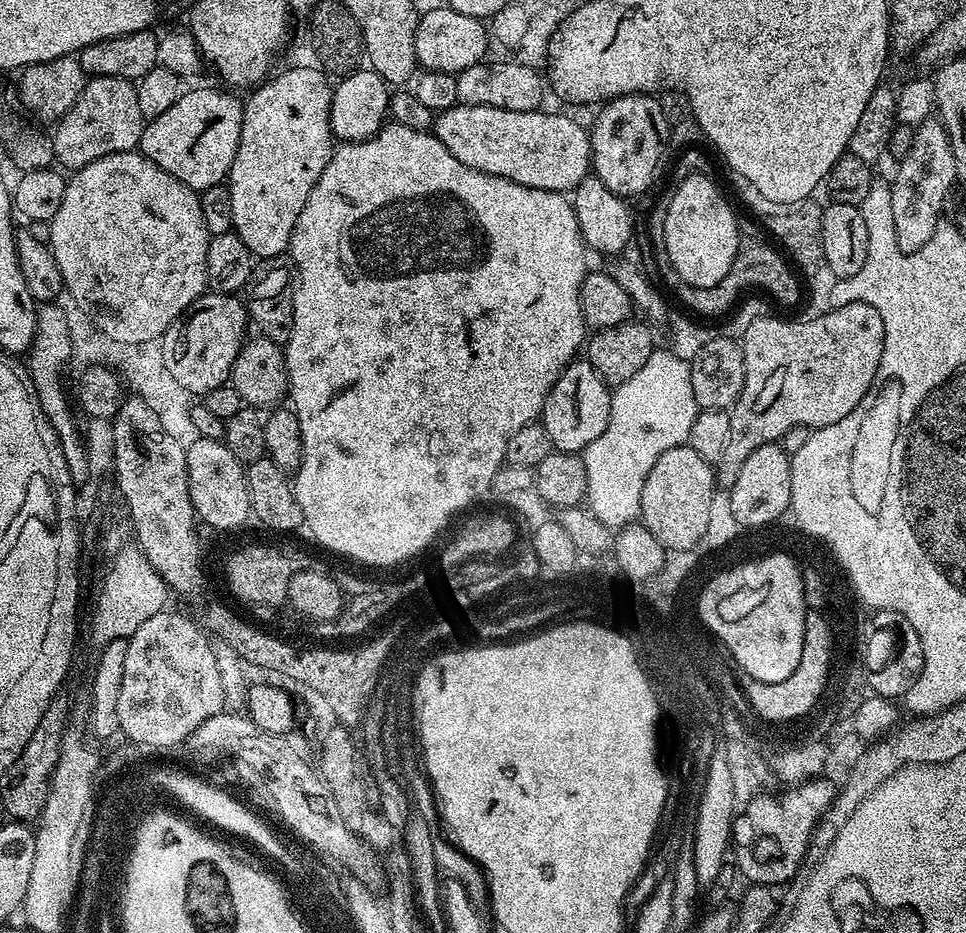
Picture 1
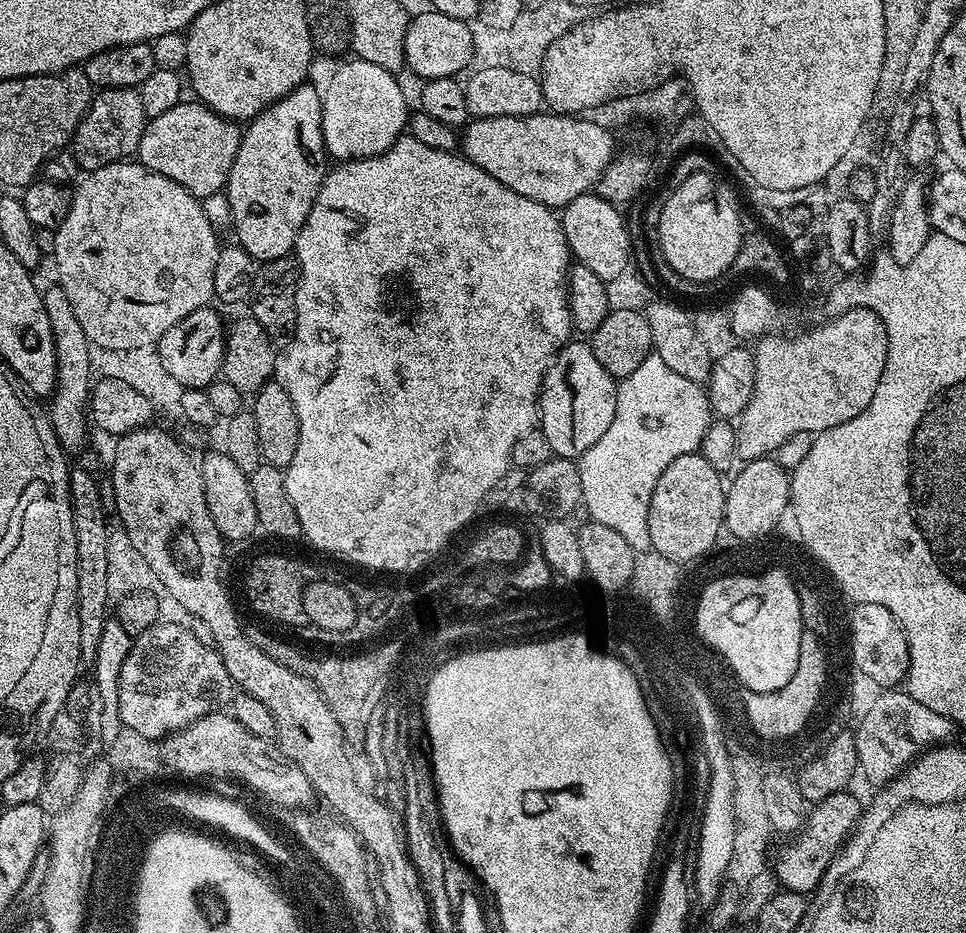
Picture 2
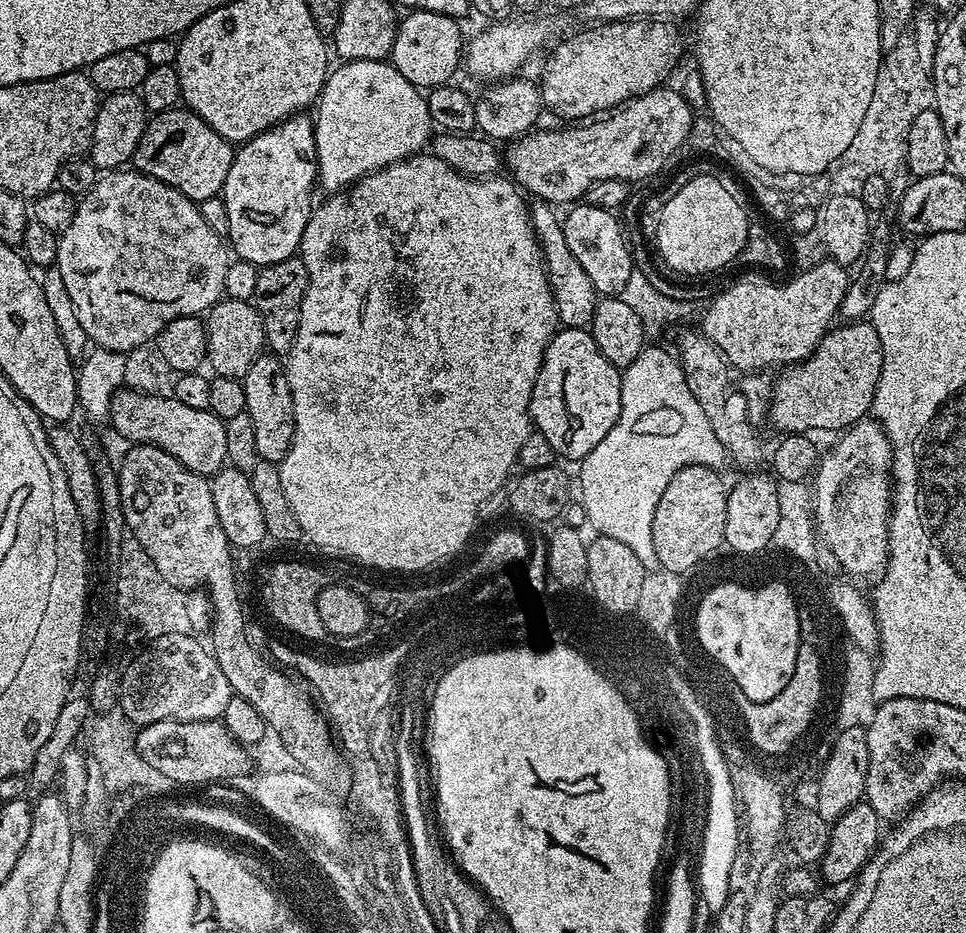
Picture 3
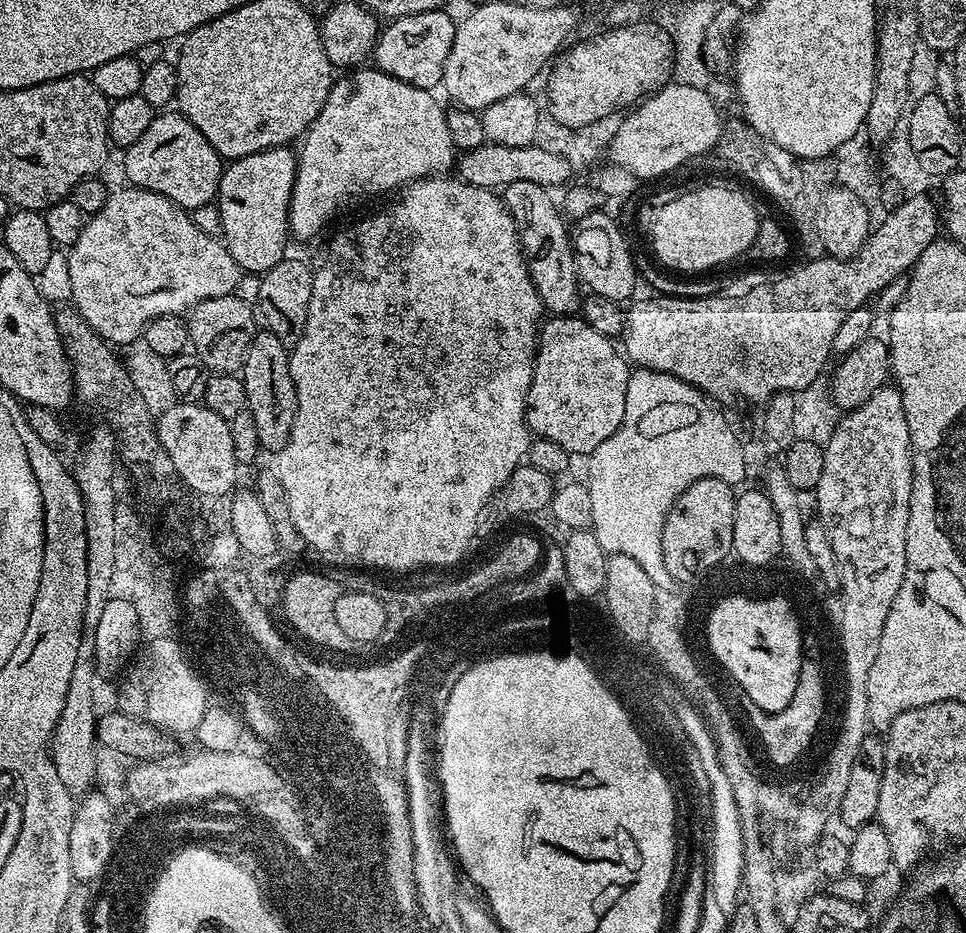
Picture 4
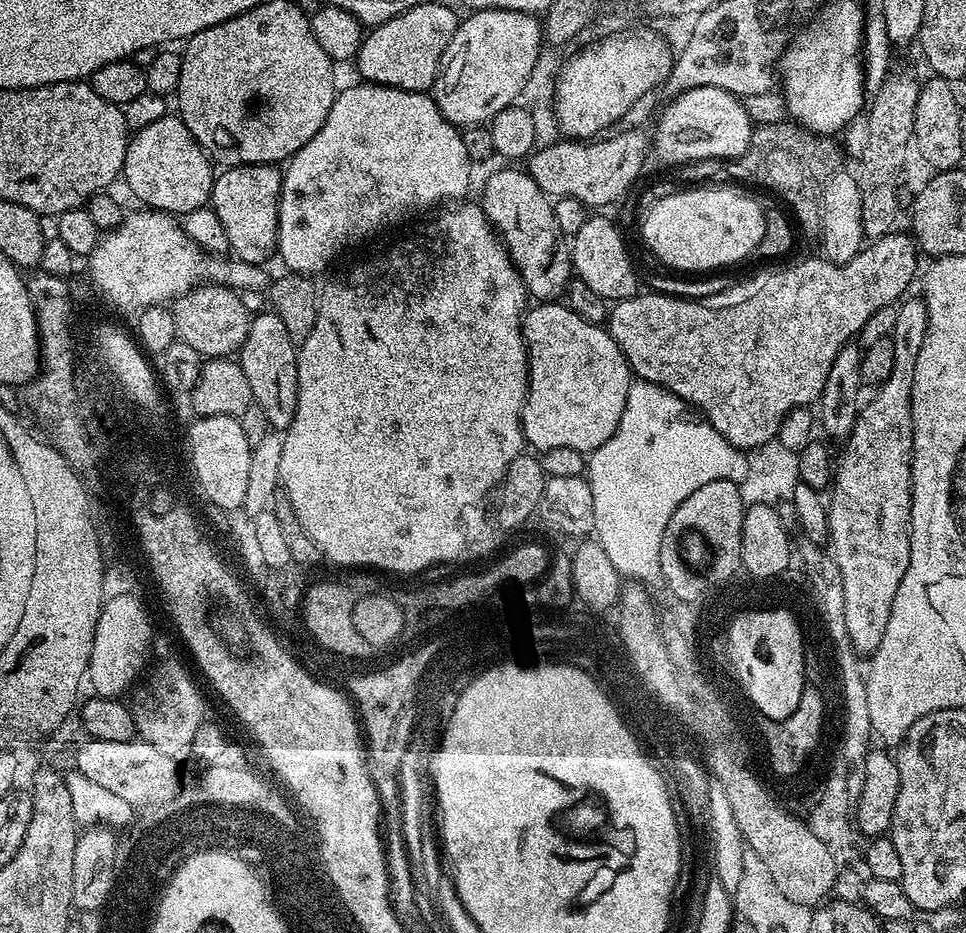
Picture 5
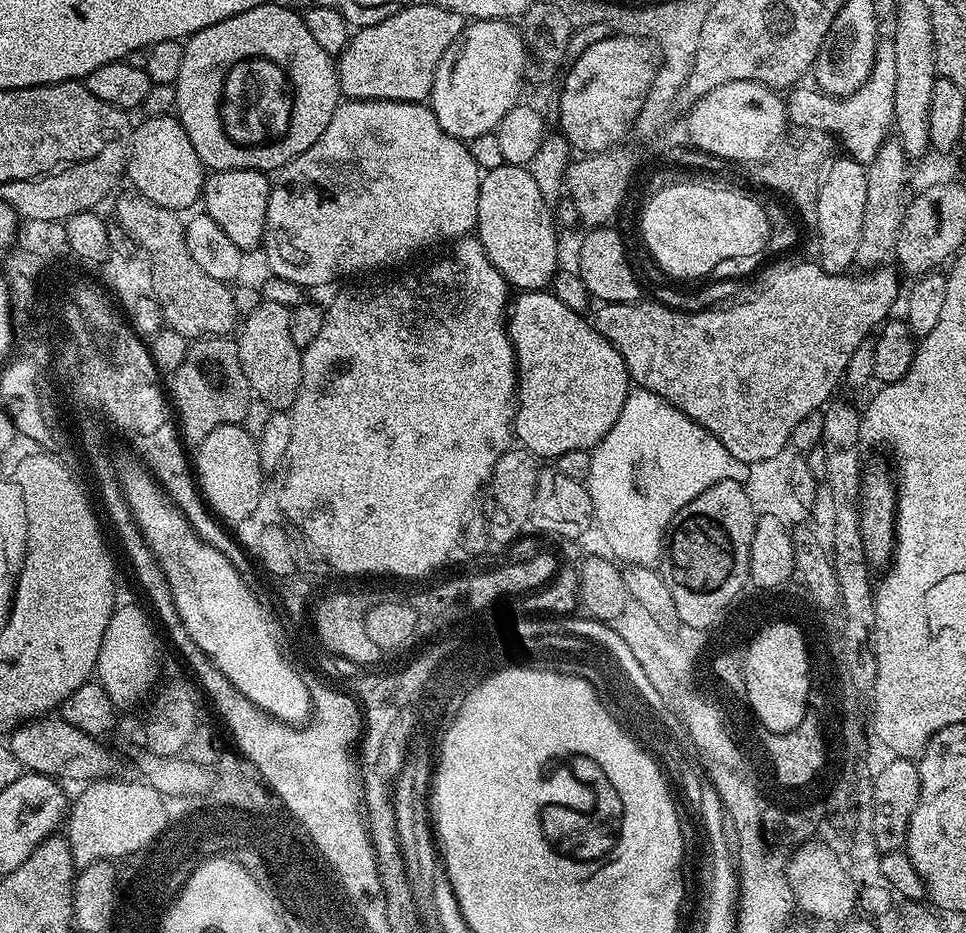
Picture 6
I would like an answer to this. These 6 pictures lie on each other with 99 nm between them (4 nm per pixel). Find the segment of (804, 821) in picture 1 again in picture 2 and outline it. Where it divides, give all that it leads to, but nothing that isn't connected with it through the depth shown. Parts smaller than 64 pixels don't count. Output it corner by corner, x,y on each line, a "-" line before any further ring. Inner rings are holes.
841,790
830,793
828,802
821,804
816,809
811,823
808,825
808,832
800,838
797,847
791,850
784,850
779,853
780,861
774,865
776,879
780,881
783,889
789,892
811,893
811,888
816,888
820,884
820,879
827,870
827,860
840,848
840,843
849,835
853,835
857,822
860,821
862,811
862,800
849,790

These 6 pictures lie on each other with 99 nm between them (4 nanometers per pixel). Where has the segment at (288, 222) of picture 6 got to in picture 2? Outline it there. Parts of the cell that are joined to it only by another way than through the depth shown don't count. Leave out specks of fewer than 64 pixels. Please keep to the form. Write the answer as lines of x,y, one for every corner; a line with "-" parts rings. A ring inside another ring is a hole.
351,58
332,77
328,80
328,85
322,88
322,134
324,135
324,150
329,157
333,156
333,161
343,162
345,160
361,160
367,156
381,156
382,153
389,148
394,141
399,140
401,136
405,135
408,127
408,118
410,115
410,107
408,108
408,100
404,97
404,92
400,89
400,84
396,81
397,77
391,72
382,70
382,66
374,66
374,62
366,62
359,58

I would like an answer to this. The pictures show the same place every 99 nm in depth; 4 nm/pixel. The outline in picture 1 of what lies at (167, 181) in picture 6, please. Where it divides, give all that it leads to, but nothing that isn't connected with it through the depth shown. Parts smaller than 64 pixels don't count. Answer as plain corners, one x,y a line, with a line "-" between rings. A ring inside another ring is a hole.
192,88
181,91
180,97
162,114
151,117
145,123
144,133
140,139
139,151
143,152
150,162
162,166
166,174
174,174
178,182
182,182
193,192
205,192
210,186
223,184
228,179
228,171
232,168
234,154
238,154
238,142
242,134
242,118
244,106
241,97
231,91
219,92
216,88

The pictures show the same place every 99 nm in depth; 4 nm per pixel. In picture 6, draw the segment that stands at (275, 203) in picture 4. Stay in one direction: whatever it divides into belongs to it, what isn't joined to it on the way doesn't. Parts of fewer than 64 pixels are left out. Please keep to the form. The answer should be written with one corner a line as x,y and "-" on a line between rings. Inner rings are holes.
212,170
204,178
202,208
210,218
214,218
214,222
218,222
218,227
229,236
230,242
234,242
234,246
248,254
251,253
251,248
259,249
264,243
268,199
271,193
269,177
258,170

